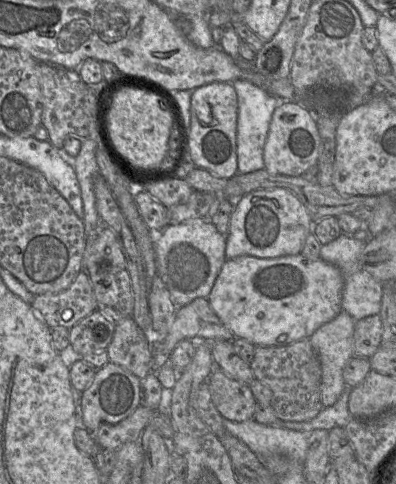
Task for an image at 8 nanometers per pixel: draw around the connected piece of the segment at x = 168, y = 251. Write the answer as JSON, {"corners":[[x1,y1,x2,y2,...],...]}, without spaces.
{"corners":[[193,219,177,225,168,225,156,236,157,273,165,283,172,302,178,309,197,298,209,296,227,258,226,237,210,219]]}

